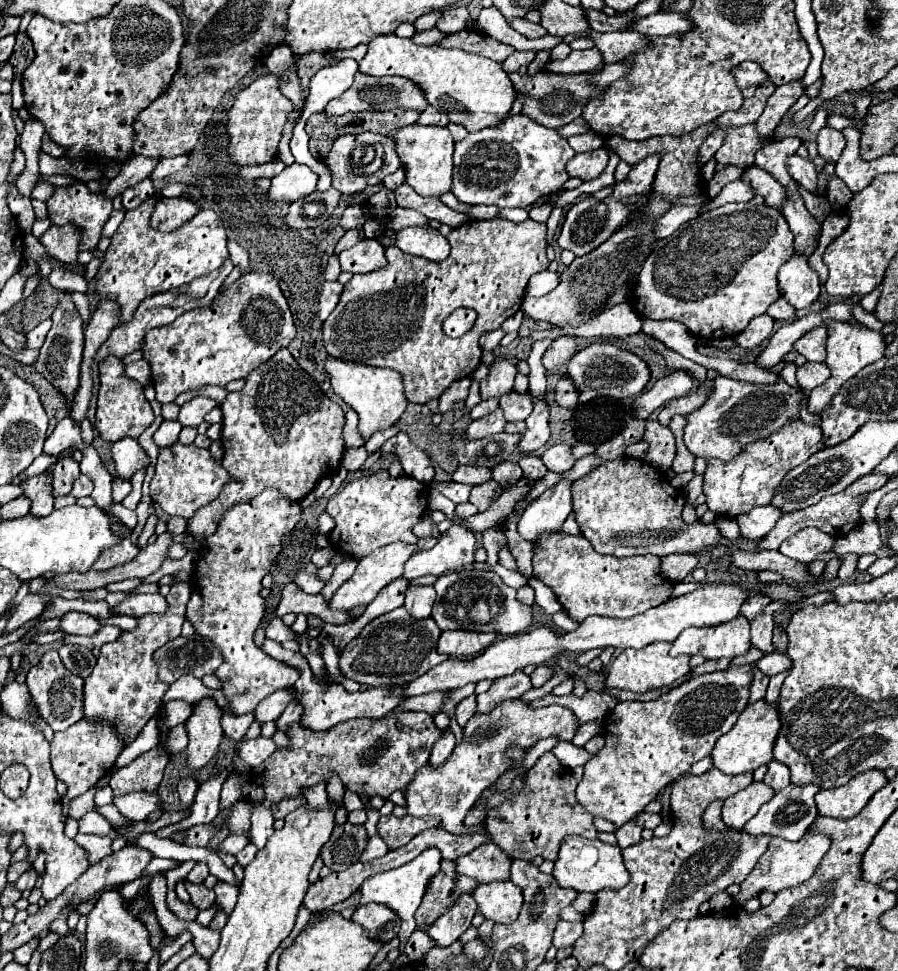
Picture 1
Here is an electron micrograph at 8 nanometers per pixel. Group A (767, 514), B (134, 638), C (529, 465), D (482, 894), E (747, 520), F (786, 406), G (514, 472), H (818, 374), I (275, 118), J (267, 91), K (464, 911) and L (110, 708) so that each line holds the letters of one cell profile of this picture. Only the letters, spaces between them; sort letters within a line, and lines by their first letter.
A E
B L
C
D
F
G
H
I J
K

